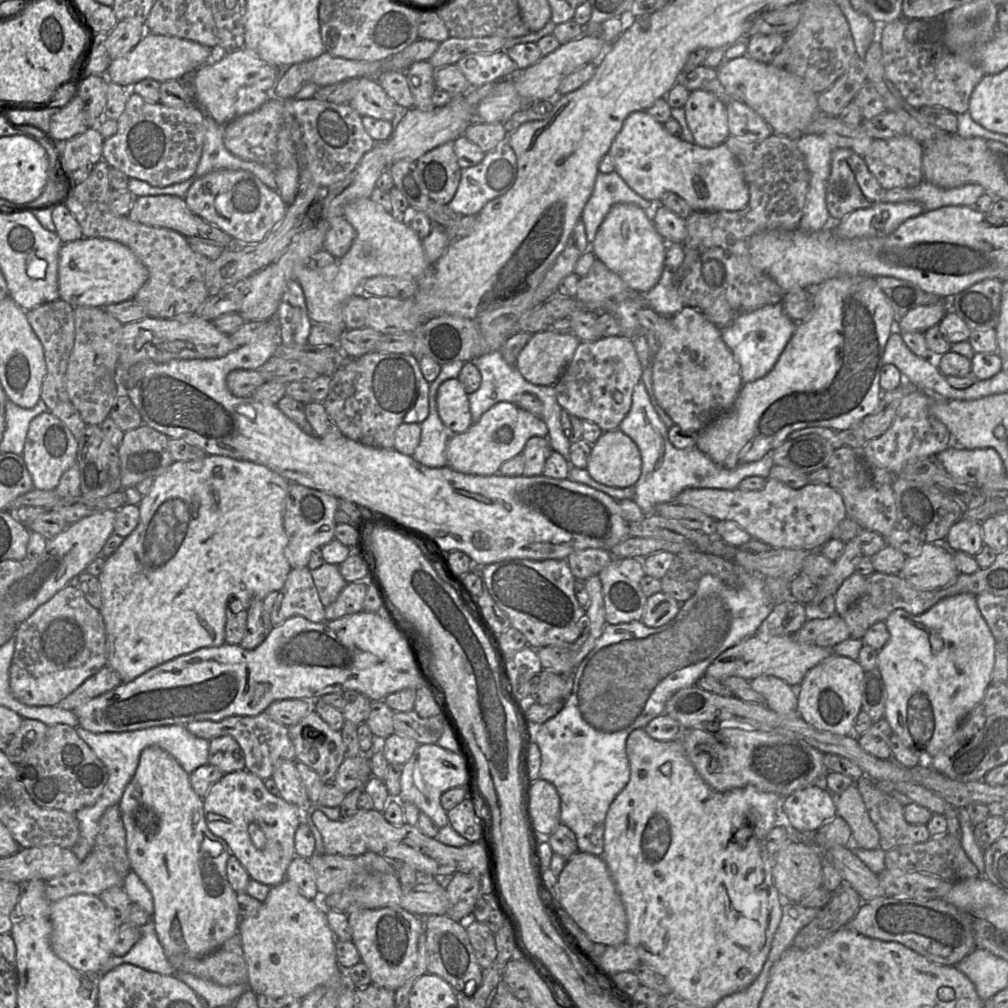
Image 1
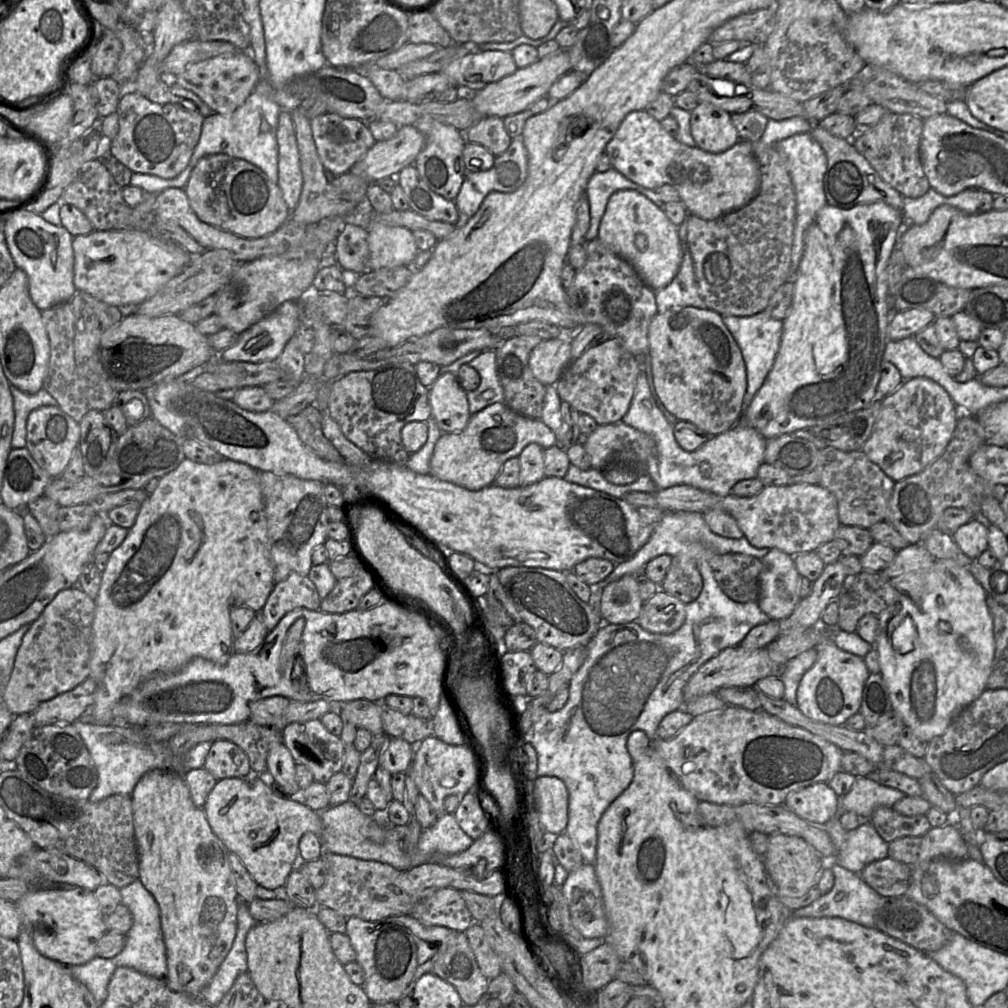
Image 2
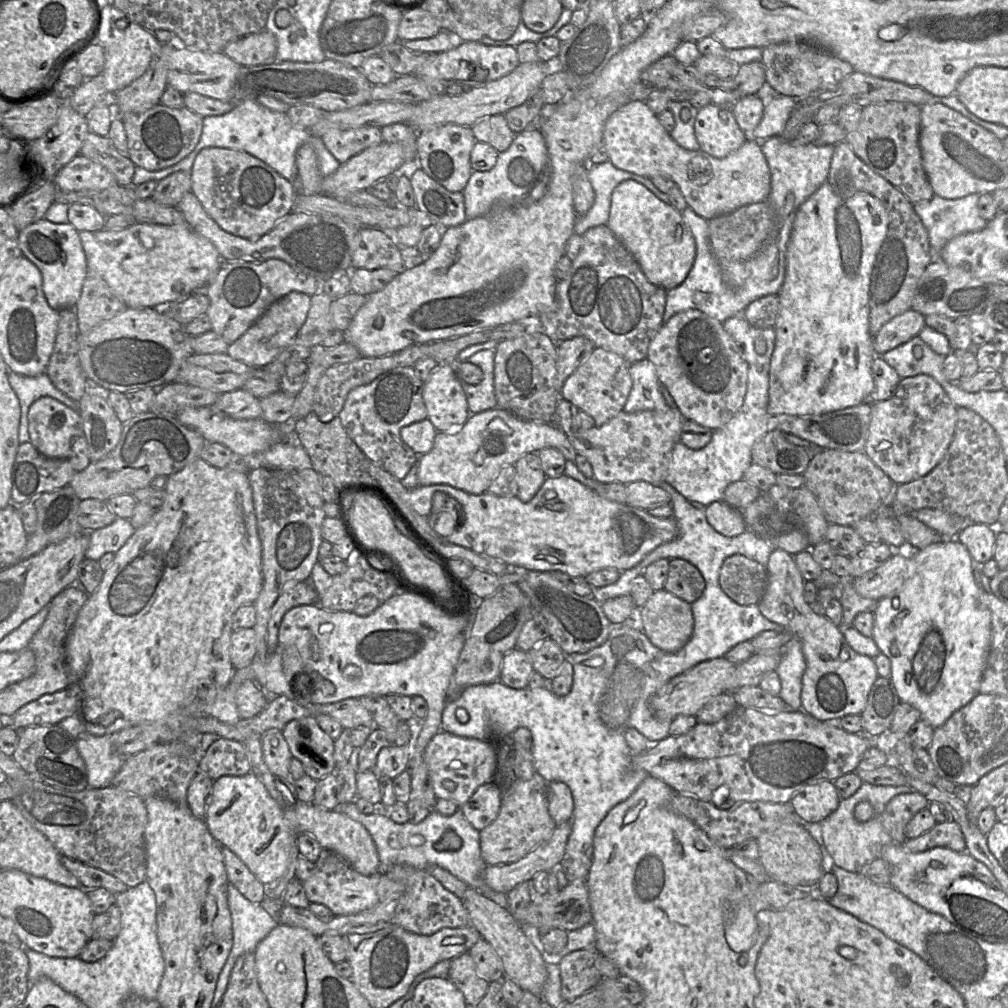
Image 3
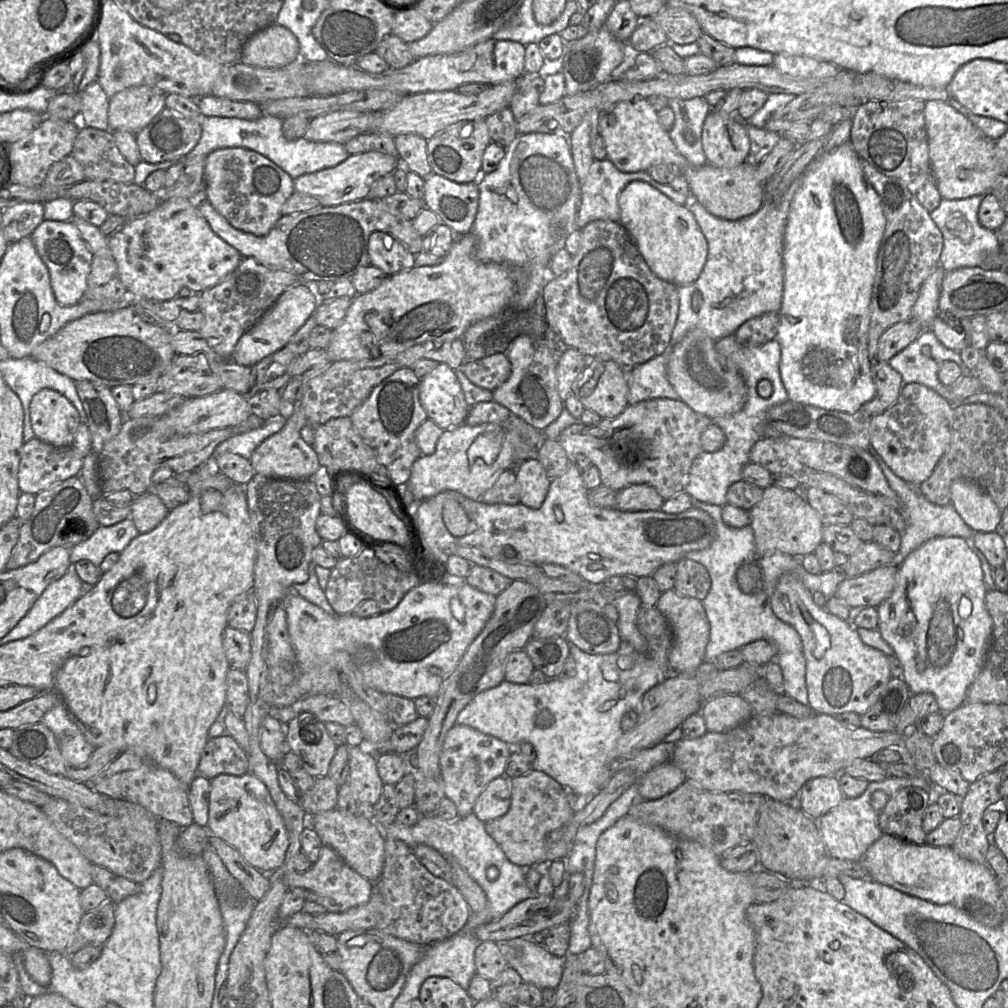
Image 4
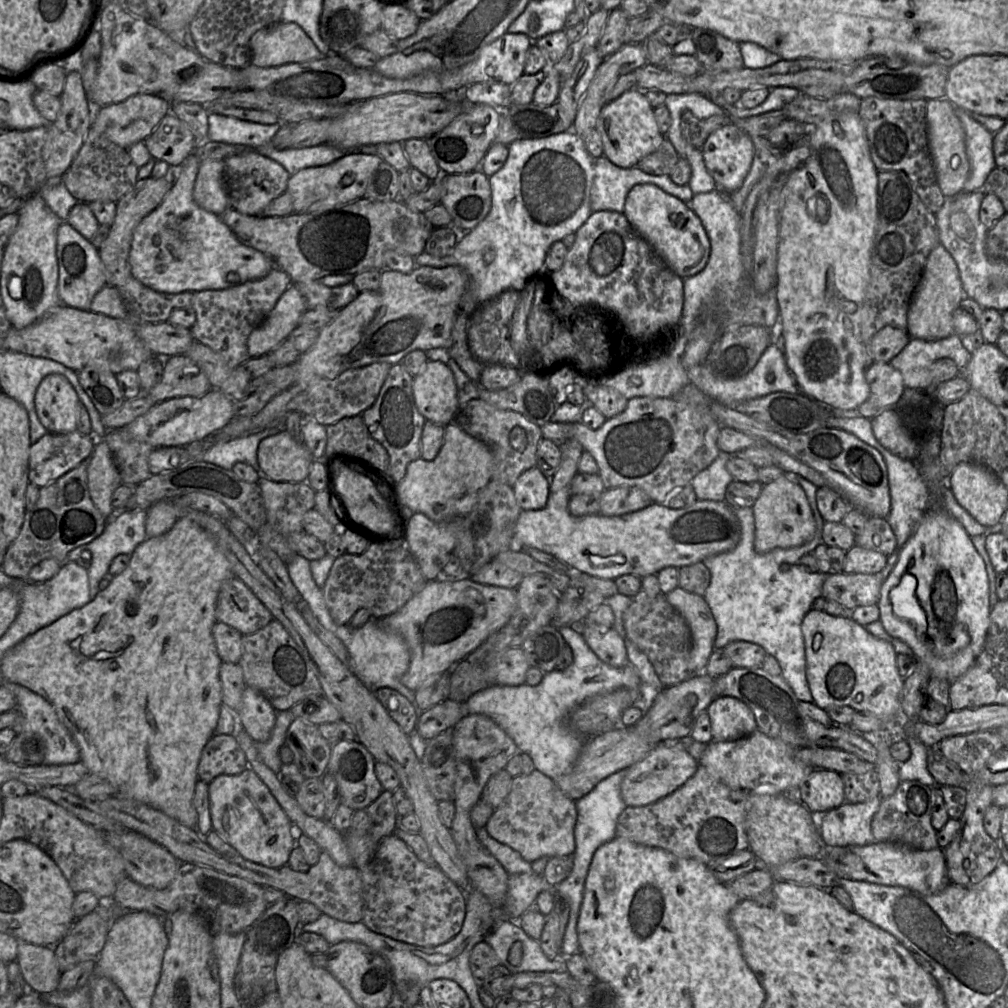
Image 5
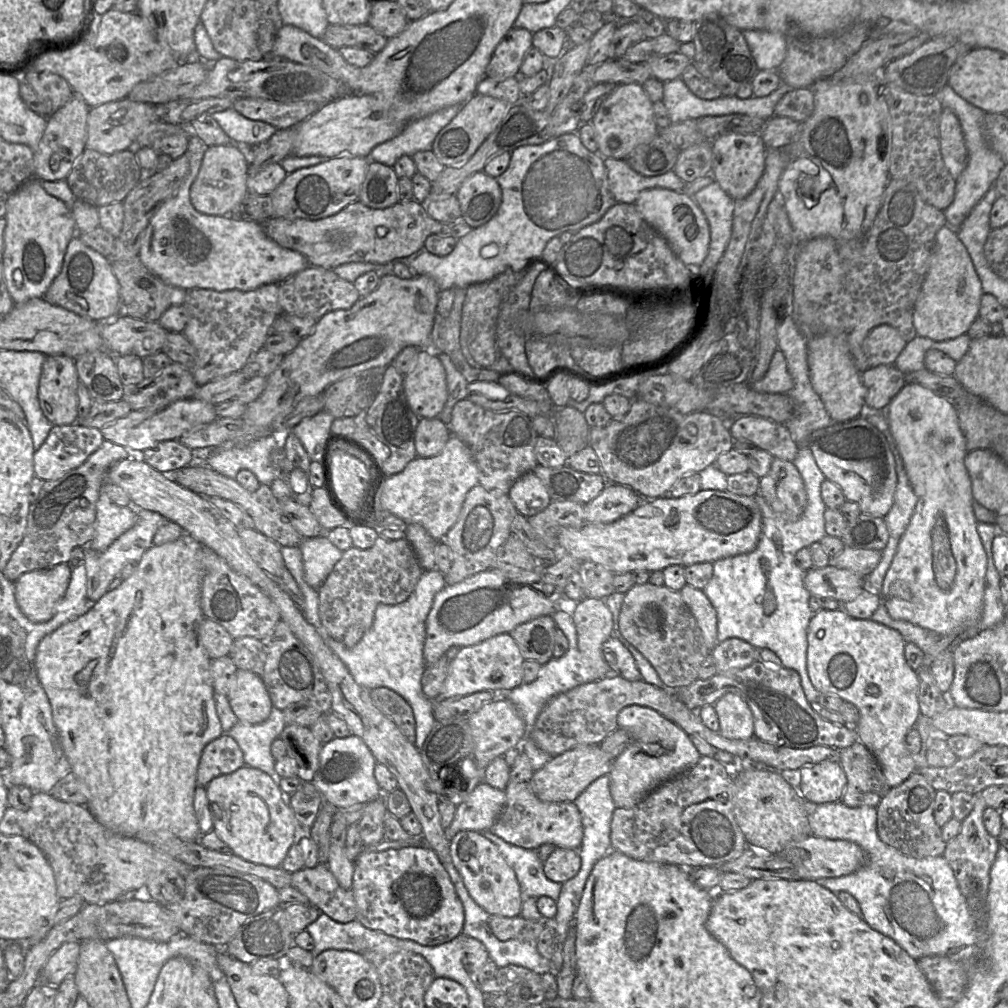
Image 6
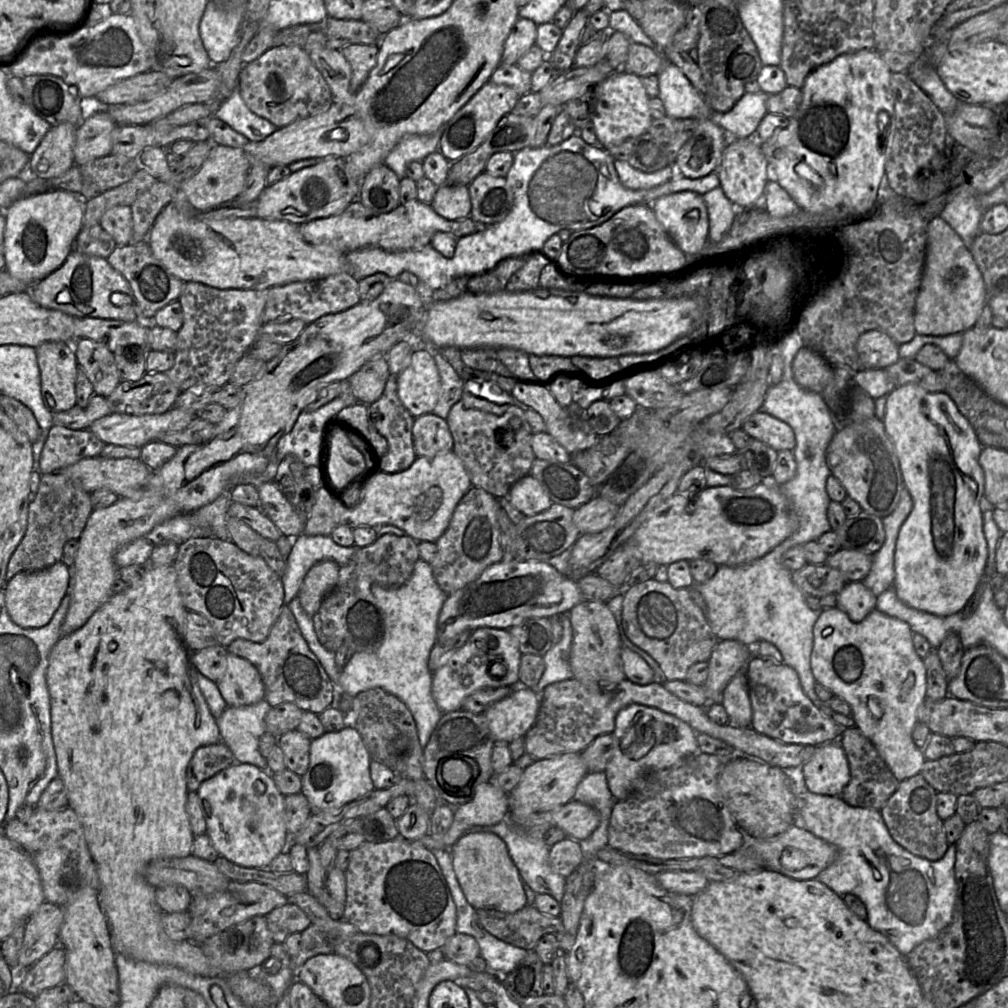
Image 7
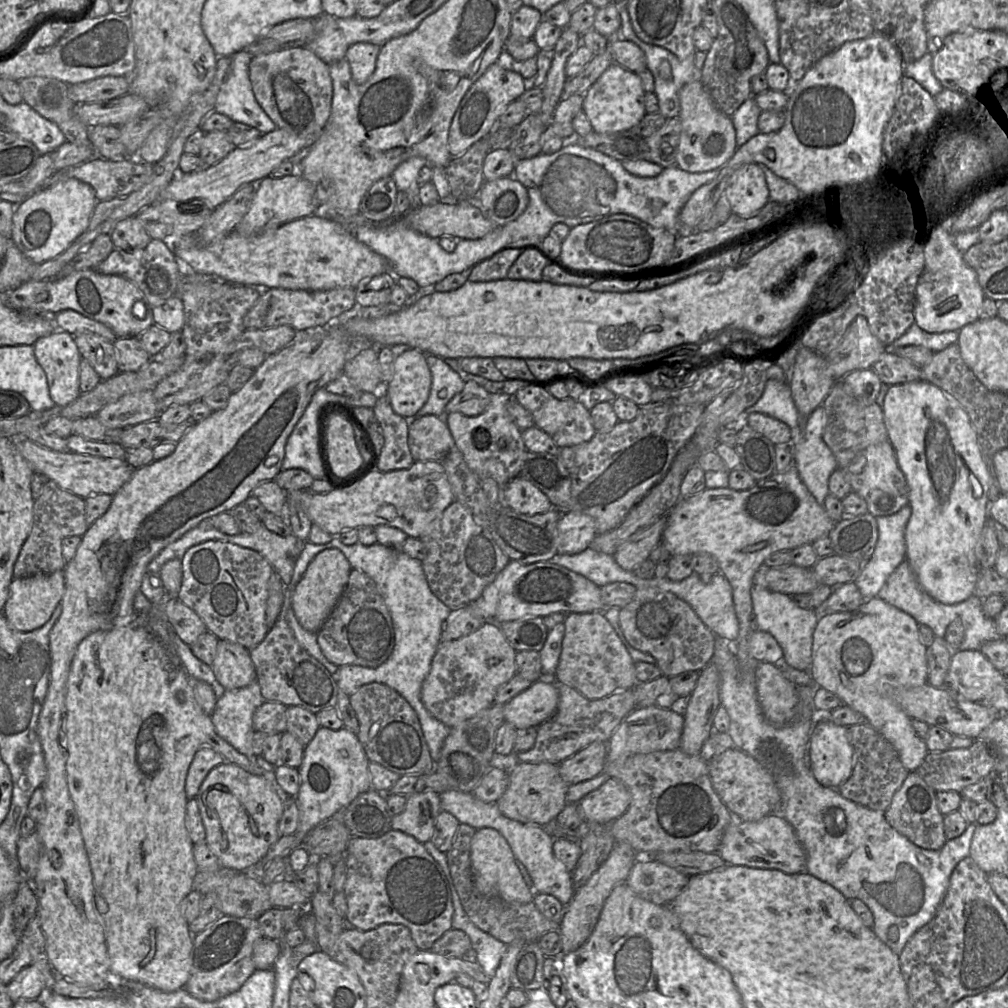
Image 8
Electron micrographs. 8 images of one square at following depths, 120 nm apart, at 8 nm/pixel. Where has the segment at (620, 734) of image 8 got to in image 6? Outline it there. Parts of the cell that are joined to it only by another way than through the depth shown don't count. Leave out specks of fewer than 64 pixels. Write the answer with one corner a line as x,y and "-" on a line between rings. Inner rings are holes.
629,705
617,716
619,728
631,737
628,747
614,758
610,778
610,793
616,807
632,808
664,782
671,780
698,763
701,755
690,736
677,724
649,707

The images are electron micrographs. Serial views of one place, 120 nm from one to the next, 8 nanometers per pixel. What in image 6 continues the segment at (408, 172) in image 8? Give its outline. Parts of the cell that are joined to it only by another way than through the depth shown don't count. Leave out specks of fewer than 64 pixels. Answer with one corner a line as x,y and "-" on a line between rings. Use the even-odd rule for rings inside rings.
463,104
452,105
421,119
408,122
394,138
375,146
369,160
393,168
403,155
412,156
418,151
431,150
437,134
458,114

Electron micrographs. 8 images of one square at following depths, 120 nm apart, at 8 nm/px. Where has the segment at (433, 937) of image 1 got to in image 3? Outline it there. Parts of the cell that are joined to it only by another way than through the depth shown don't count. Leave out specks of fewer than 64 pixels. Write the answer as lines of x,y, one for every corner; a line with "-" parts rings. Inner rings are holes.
468,952
451,960
447,977
462,992
469,1007
478,1003
489,986
489,982
478,973

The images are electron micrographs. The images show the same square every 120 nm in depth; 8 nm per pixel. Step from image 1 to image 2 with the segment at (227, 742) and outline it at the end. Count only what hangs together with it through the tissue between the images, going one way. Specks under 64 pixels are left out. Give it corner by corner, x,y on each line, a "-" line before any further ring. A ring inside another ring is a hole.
229,740
212,742
203,767
216,780
232,777
245,778
252,772
246,753

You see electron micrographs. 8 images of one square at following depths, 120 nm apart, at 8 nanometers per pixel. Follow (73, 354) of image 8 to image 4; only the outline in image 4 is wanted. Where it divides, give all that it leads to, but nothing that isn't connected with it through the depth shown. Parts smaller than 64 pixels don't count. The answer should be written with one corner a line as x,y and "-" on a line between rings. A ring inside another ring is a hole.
43,388
30,403
30,421
35,437
56,447
70,446
82,421
75,406
61,393

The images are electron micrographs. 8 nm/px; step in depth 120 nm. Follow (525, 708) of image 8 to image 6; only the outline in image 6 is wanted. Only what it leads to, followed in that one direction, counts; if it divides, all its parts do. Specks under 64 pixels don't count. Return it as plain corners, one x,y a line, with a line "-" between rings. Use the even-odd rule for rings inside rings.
496,698
484,705
468,720
474,741
474,754
483,769
496,757
503,756
509,749
520,747
527,736
525,722
515,706
505,698

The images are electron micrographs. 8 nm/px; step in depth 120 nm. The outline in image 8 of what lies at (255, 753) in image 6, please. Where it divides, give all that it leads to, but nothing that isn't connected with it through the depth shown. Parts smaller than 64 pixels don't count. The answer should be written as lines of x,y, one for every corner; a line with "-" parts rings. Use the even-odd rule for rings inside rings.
257,680
248,686
233,690
225,690
217,699
211,719
217,734
226,740
234,749
247,756
252,763
257,763
266,771
274,771
276,765
267,762
263,756
256,756
252,750
252,737
254,733
252,717
255,710
265,702

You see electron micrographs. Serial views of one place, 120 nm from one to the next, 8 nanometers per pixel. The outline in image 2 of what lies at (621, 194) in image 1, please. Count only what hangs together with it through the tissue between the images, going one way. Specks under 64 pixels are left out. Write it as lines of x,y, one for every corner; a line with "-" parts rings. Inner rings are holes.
613,167
605,172
596,171
590,178
585,191
590,206
590,226
585,235
585,242
598,237
600,223
608,202
611,196
619,190
635,190
660,208
666,204
655,190
630,181

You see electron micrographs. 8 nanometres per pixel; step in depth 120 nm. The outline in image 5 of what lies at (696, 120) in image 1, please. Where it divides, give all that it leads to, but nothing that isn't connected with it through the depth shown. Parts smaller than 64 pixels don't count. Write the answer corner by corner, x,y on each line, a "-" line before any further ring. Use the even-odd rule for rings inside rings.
728,123
709,135
702,153
717,189
733,193
741,188
750,170
754,145
746,132

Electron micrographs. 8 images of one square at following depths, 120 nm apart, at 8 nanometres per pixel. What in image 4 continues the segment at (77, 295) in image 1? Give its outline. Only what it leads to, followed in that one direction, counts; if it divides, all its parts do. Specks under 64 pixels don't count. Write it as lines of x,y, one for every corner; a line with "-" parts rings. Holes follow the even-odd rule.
169,198
144,217
127,220
125,225
113,235
105,236
100,227
75,217
74,214
72,222
93,254
104,248
111,251
117,264
119,277
132,295
137,298
157,301
188,297
193,294
201,294
219,284
236,269
243,258
234,247
213,232
206,219
198,211
197,201
195,200

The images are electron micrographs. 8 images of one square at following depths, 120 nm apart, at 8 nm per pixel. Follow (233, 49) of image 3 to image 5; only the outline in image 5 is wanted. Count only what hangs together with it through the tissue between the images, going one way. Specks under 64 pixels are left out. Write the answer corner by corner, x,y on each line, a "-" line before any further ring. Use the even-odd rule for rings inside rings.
279,21
258,30
250,39
250,63
258,67
277,67
324,57
295,22

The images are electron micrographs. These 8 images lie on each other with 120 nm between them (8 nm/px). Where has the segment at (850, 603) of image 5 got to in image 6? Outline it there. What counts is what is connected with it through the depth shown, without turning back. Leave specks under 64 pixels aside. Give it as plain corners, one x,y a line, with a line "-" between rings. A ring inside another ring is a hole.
830,563
825,567
814,567
807,571
804,584
812,596
833,598
845,604
864,589
865,578

